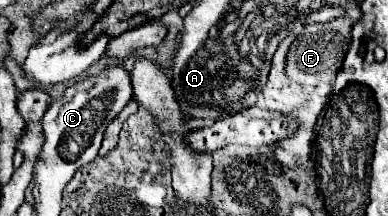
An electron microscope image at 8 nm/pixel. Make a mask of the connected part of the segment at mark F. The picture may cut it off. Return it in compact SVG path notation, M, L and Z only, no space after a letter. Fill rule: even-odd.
M340 16L340 18L334 18L330 22L324 22L324 24L308 24L304 26L302 34L296 36L296 40L292 42L288 54L286 54L286 76L288 80L296 82L296 84L320 84L320 82L326 82L326 84L332 84L342 62L344 62L344 56L348 52L348 46L350 46L350 30L352 30L352 20L348 16Z

